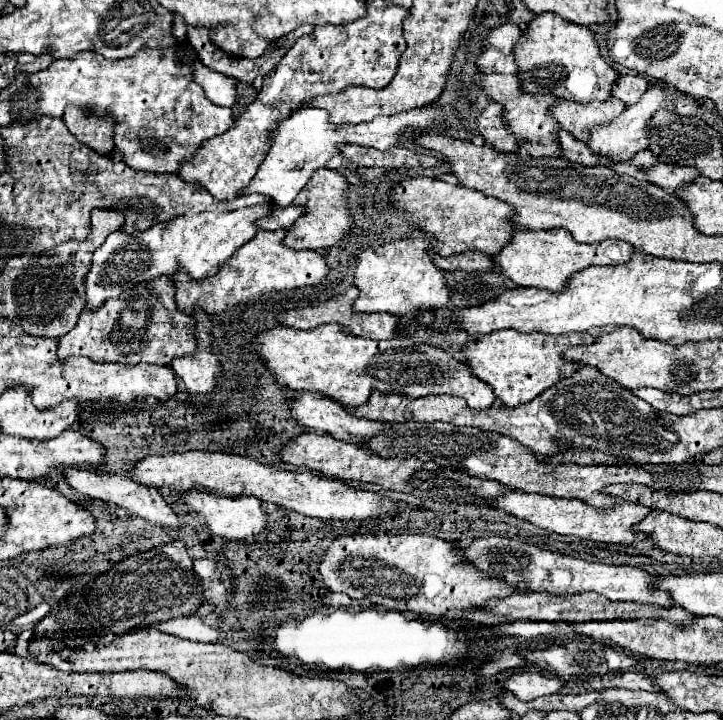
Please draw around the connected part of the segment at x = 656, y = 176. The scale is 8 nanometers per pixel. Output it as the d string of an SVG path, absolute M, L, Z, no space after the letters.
M653 165L649 169L641 169L641 173L645 173L645 179L669 193L673 193L673 189L677 189L677 185L685 185L687 181L693 181L693 177L697 175L697 169L693 167L679 167L679 165Z

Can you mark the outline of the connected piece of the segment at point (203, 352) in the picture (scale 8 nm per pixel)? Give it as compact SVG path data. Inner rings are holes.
M199 309L199 325L195 327L195 341L197 341L195 353L171 361L175 375L179 375L187 391L193 395L213 393L215 377L217 373L221 373L219 361L215 361L215 355L209 349L209 329L211 329L209 317Z

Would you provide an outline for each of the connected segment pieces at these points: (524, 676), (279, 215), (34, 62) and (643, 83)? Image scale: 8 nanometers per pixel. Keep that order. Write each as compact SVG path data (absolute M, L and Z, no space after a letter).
M515 673L515 675L507 677L503 683L503 687L507 691L515 693L515 697L521 701L533 701L537 697L557 693L563 685L565 685L565 681L561 681L557 677L551 679L541 673Z
M289 205L285 209L273 209L273 213L269 217L263 217L261 221L257 221L257 227L267 229L267 231L289 229L289 225L293 225L293 221L299 215L301 215L301 209L297 209L295 205Z
M19 53L17 55L19 59L19 65L17 65L17 71L25 71L25 73L37 73L45 67L49 67L53 63L53 57L49 55L41 55L41 57L33 57L33 55L27 55L27 53Z
M619 75L611 89L611 95L619 97L625 105L635 105L647 91L647 87L649 83L641 75Z

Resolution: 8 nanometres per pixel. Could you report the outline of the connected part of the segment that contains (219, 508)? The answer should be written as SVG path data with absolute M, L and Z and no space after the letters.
M193 487L181 495L181 501L193 511L203 515L209 535L219 535L225 539L247 539L251 535L257 535L265 527L265 513L261 509L261 501L255 497L217 497L209 493L205 487Z

